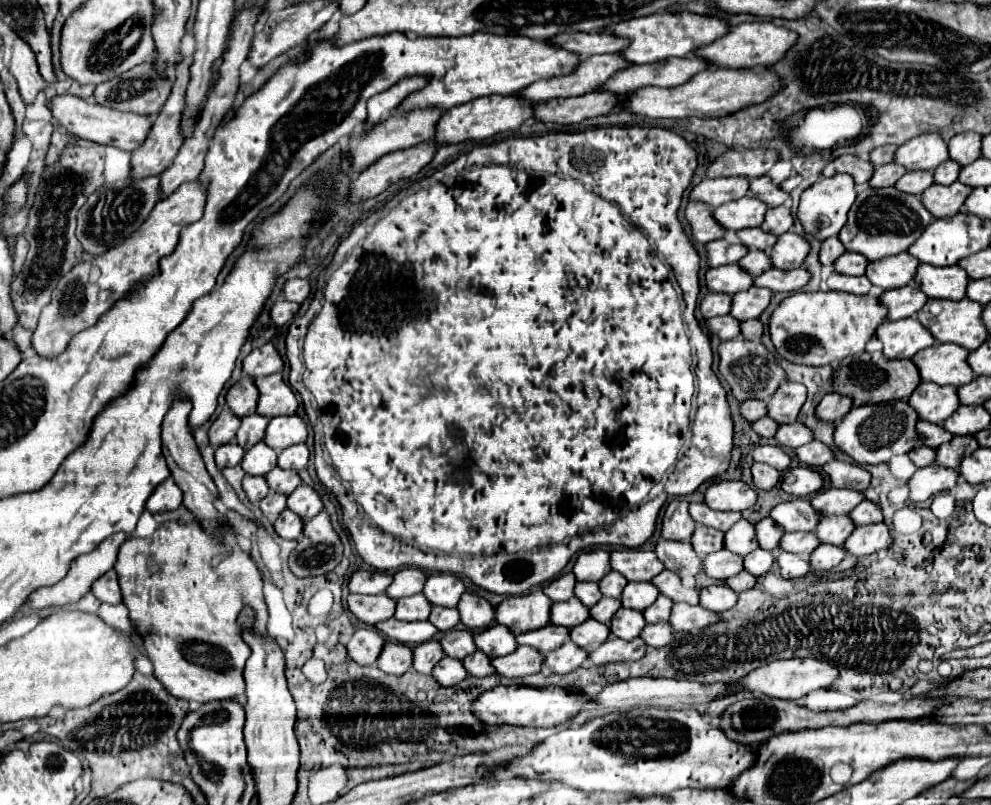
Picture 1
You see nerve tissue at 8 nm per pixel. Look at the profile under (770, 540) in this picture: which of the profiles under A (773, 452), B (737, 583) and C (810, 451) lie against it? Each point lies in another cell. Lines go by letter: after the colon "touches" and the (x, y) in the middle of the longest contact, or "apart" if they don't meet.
A: apart
B: apart
C: apart

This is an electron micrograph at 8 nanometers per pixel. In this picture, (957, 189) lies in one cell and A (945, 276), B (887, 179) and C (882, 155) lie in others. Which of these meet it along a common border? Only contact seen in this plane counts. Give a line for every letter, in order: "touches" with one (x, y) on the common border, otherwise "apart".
A: apart
B: apart
C: apart

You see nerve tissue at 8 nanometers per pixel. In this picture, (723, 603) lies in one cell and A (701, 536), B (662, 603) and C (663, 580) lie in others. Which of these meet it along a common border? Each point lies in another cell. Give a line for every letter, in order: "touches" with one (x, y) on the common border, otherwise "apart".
A: apart
B: apart
C: touches (698, 596)

